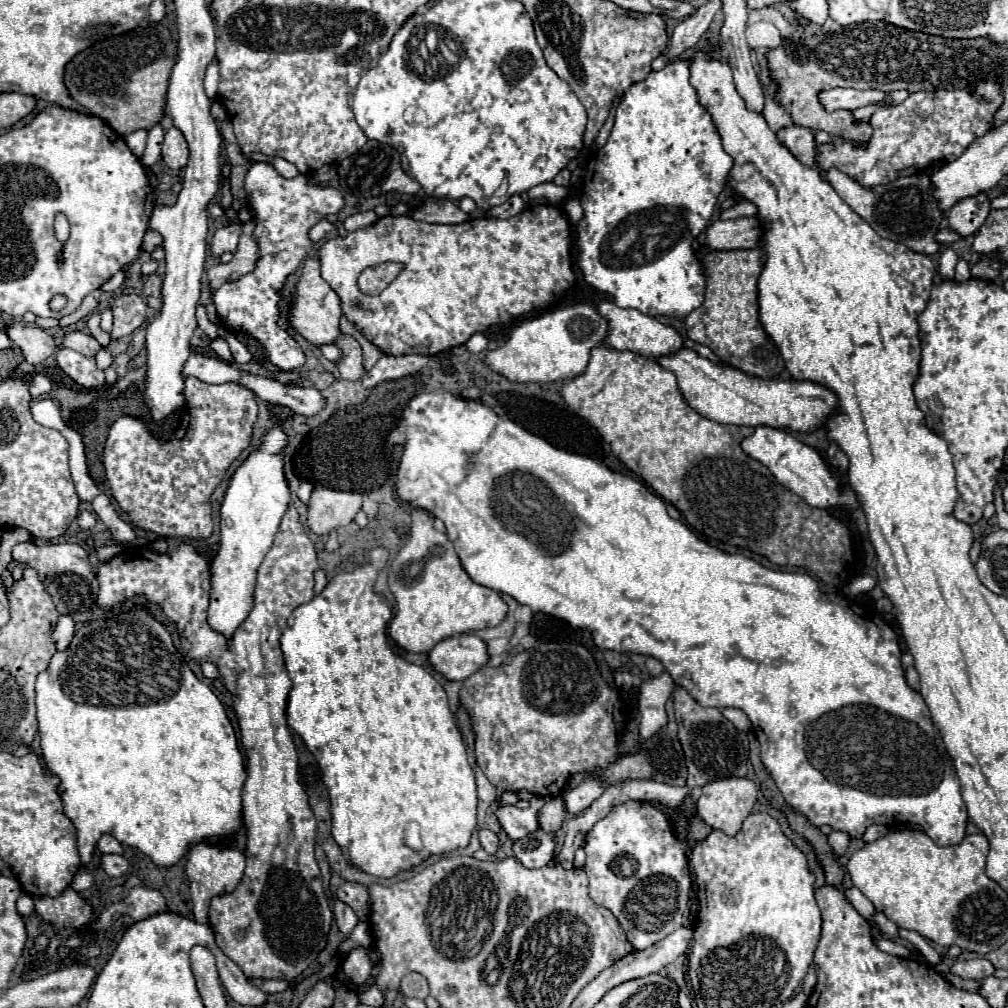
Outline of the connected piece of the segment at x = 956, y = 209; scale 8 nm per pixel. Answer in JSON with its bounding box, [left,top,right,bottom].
[947,192,991,236]

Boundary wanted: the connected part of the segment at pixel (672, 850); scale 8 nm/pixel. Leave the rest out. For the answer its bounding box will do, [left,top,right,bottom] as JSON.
[585,800,691,950]

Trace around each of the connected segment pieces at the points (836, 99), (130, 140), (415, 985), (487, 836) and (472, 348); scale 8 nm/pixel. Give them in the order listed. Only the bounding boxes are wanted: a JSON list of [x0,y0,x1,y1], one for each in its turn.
[[819,88,885,112],[125,130,147,158],[401,972,429,1000],[479,830,499,856],[465,334,487,352]]

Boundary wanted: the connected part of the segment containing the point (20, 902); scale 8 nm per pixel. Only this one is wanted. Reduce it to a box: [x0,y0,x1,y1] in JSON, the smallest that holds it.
[16,893,34,917]

